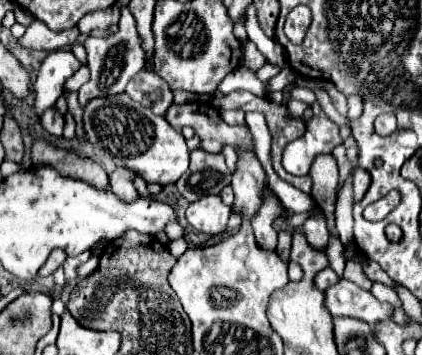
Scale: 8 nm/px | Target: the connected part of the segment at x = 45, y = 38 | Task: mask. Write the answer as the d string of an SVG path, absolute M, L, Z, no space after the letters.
M33 19L31 25L27 27L25 35L19 39L19 43L23 47L29 47L29 49L45 49L45 51L55 51L55 49L63 49L67 45L73 45L77 39L79 39L79 29L77 27L71 27L67 31L51 31L45 27L43 21L39 19Z

